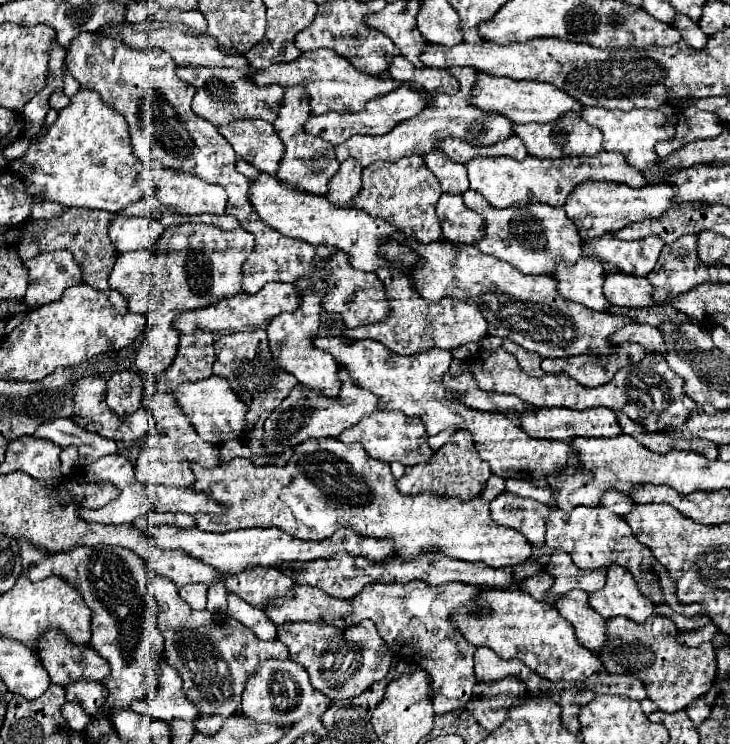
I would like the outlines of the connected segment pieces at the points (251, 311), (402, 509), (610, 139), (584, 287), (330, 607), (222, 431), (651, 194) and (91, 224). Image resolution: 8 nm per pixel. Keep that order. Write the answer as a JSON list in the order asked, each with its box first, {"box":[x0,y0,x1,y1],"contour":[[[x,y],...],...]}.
[{"box":[174,283,298,335],"contour":[[[266,283],[258,293],[250,295],[240,291],[234,297],[226,297],[220,299],[216,305],[208,305],[202,309],[190,309],[184,311],[176,317],[174,321],[174,331],[178,335],[192,335],[196,331],[224,331],[224,333],[232,333],[232,331],[240,331],[246,327],[256,327],[266,323],[268,319],[272,319],[274,315],[280,313],[292,313],[298,307],[298,291],[292,283]]]},{"box":[190,439,532,567],"contour":[[[310,439],[294,449],[294,455],[284,467],[278,465],[254,465],[250,459],[236,457],[228,463],[218,463],[212,469],[200,467],[190,461],[194,471],[194,491],[210,495],[222,505],[220,515],[196,515],[196,527],[212,533],[226,533],[246,527],[278,527],[296,539],[322,541],[342,527],[352,527],[364,537],[392,539],[396,541],[396,551],[400,559],[418,559],[422,555],[444,555],[464,561],[480,561],[490,567],[510,567],[522,563],[532,555],[532,545],[514,529],[500,527],[490,519],[488,505],[480,497],[470,503],[460,503],[458,499],[442,499],[428,493],[420,495],[400,495],[396,491],[396,479],[388,463],[378,463],[372,459],[362,445],[344,445],[338,439]]]},{"box":[582,103,678,171],"contour":[[[666,103],[658,109],[634,109],[628,113],[606,111],[606,109],[598,109],[598,107],[584,107],[582,119],[602,131],[606,151],[620,151],[632,167],[646,171],[646,169],[652,169],[658,165],[658,155],[654,151],[656,143],[668,141],[674,137],[676,123],[678,123],[678,109],[670,103]]]},{"box":[552,255,610,311],"contour":[[[582,255],[574,265],[558,261],[552,273],[558,281],[558,291],[564,299],[582,303],[592,311],[608,311],[610,303],[604,297],[604,267],[598,259]]]},{"box":[264,585,352,629],"contour":[[[296,585],[292,597],[276,597],[264,611],[268,619],[282,627],[284,623],[294,621],[312,621],[334,625],[344,629],[346,617],[352,615],[352,603],[348,599],[336,599],[310,585]]]},{"box":[172,375,246,445],"contour":[[[212,375],[210,379],[194,381],[194,383],[180,383],[172,391],[178,407],[184,411],[184,415],[190,419],[194,431],[212,445],[222,445],[228,439],[234,439],[242,433],[244,427],[244,415],[246,405],[230,391],[230,385],[226,379]]]},{"box":[564,183,676,239],"contour":[[[580,183],[564,205],[568,219],[578,227],[582,239],[594,239],[606,231],[614,233],[642,219],[660,219],[666,209],[676,205],[676,187],[672,183],[656,183],[646,187],[626,187],[618,183]]]},{"box":[4,207,118,291],"contour":[[[68,207],[62,211],[60,217],[28,219],[28,225],[24,225],[22,229],[20,227],[8,229],[4,241],[6,241],[6,245],[16,247],[22,241],[22,237],[30,237],[30,225],[32,225],[32,239],[40,247],[40,253],[54,251],[54,249],[68,249],[82,269],[82,281],[92,285],[94,289],[108,291],[110,289],[108,275],[110,275],[114,261],[118,257],[118,251],[114,251],[110,247],[110,241],[106,241],[106,233],[108,233],[112,217],[114,217],[114,213],[108,213],[108,211],[90,211],[90,209]]]}]

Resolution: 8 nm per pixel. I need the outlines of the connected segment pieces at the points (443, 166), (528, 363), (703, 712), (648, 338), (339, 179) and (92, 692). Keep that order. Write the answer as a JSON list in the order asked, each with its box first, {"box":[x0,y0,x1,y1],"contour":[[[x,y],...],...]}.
[{"box":[424,151,468,195],"contour":[[[432,151],[432,153],[424,155],[424,163],[438,177],[444,193],[462,195],[468,189],[466,167],[458,165],[458,163],[450,163],[450,159],[446,159],[446,155],[442,151]]]},{"box":[502,339,546,377],"contour":[[[502,339],[502,349],[512,353],[518,359],[518,363],[526,371],[526,375],[530,375],[530,377],[544,377],[546,375],[540,369],[540,361],[542,361],[540,355],[534,355],[532,351],[526,351],[526,349],[518,347],[516,343],[510,343],[510,339]]]},{"box":[686,699,710,727],"contour":[[[696,699],[692,705],[686,707],[686,713],[688,713],[688,717],[692,719],[692,723],[698,727],[704,719],[708,719],[710,709],[708,709],[708,705],[706,705],[702,699]]]},{"box":[614,325,666,355],"contour":[[[630,325],[630,327],[622,327],[622,331],[618,331],[618,335],[614,335],[616,343],[624,343],[624,341],[634,341],[640,343],[646,351],[650,353],[658,353],[658,355],[666,355],[666,341],[664,335],[650,325]]]},{"box":[326,159,362,207],"contour":[[[348,159],[346,163],[342,163],[340,169],[336,171],[336,175],[328,183],[326,199],[334,207],[346,207],[348,203],[352,203],[352,199],[362,189],[360,173],[362,173],[362,165],[356,159]]]},{"box":[66,683,106,715],"contour":[[[72,683],[66,687],[66,699],[78,699],[82,707],[86,707],[86,713],[92,715],[102,707],[102,699],[106,699],[106,687],[104,683]]]}]

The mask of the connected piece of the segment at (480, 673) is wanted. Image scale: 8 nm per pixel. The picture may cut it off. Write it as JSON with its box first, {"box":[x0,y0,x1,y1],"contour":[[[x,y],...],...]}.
{"box":[474,647,500,681],"contour":[[[478,647],[474,653],[474,669],[476,669],[476,679],[478,681],[496,681],[500,679],[500,657],[488,649],[488,647]]]}

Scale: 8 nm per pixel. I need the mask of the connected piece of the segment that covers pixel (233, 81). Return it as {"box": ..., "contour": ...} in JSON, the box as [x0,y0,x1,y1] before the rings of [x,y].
{"box":[178,67,280,125],"contour":[[[178,67],[178,77],[196,87],[192,107],[198,117],[210,121],[212,125],[228,125],[240,119],[266,119],[268,123],[274,123],[272,109],[276,117],[280,107],[268,107],[268,115],[266,115],[266,107],[264,107],[266,103],[260,99],[258,101],[250,99],[250,91],[254,89],[254,83],[250,83],[246,75],[250,75],[250,69],[236,71],[236,69],[216,69],[216,67]]]}

